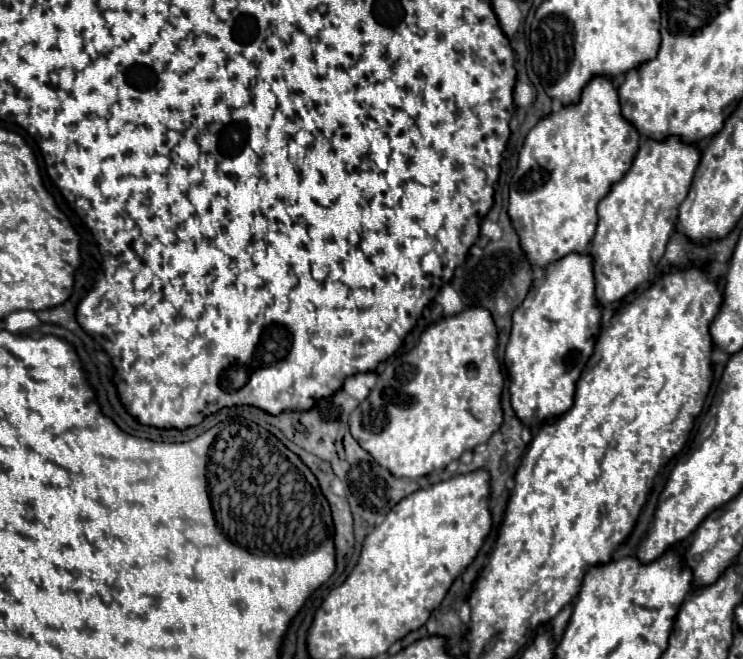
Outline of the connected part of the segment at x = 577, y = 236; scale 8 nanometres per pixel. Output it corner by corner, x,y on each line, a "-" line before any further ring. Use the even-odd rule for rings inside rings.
594,76
586,88
582,90
580,94
580,100
574,102
574,104
566,104
562,106
560,112
552,112
548,116
544,116
526,136
524,140
524,146
520,150
520,158
518,158
518,168
512,176
512,182
510,182
510,206
508,206
508,214
512,218
512,224
514,228
518,230
518,236
522,240
522,248
528,256
528,260
534,264
534,266
546,266
550,262
556,262
560,260
562,256
570,254
570,252
588,252
588,246
592,242
592,234
596,232
596,208
598,208
598,202
608,194
610,186
614,182
618,182
626,172
628,172
628,166
632,166
632,158
636,156
636,150
638,150
638,142
640,142
640,132
620,114
620,100
618,100
618,90
612,82
612,78
608,76

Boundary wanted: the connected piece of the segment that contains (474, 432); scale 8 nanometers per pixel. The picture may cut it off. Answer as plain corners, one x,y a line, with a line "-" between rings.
472,306
460,314
442,316
422,332
414,350
388,362
378,374
378,382
368,398
350,414
352,436
380,466
400,478
418,478
438,468
446,468
452,460
458,460
462,452
488,442
504,420
500,404
504,378
496,358
496,346
498,330
488,310

